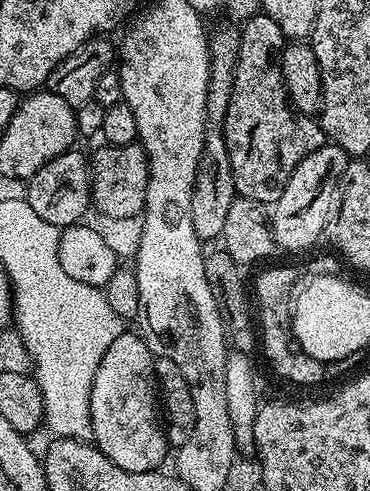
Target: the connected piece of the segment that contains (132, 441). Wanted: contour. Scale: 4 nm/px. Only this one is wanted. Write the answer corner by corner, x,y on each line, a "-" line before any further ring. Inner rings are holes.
118,333
104,353
92,384
91,406
87,411
92,439
97,448
124,471
154,473
162,467
169,452
153,373
154,361
155,356
138,333

